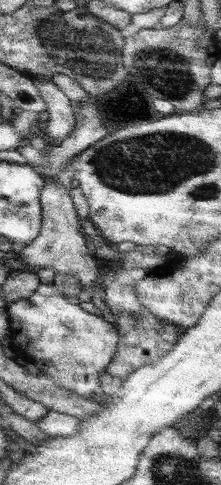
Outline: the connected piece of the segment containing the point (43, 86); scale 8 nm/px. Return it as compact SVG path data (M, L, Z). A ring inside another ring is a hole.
M30 77L46 103L44 133L50 141L68 137L74 129L74 109L70 99L58 90L50 78Z

